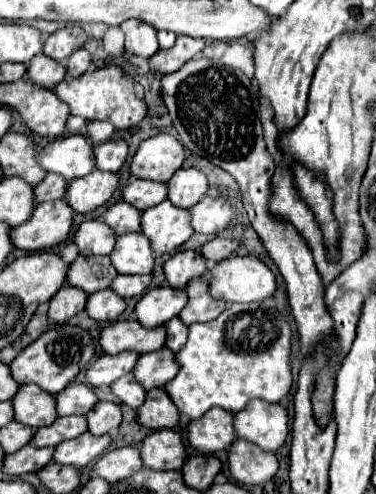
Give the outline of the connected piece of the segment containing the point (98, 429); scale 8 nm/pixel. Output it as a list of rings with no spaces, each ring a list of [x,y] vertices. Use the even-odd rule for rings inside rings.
[[[99,401],[89,413],[89,431],[93,435],[113,433],[121,425],[121,407],[117,403]]]

